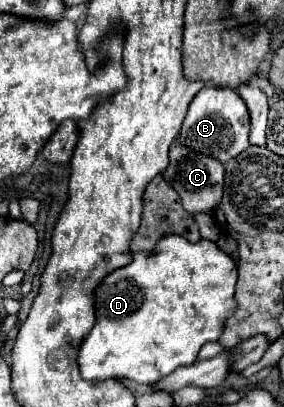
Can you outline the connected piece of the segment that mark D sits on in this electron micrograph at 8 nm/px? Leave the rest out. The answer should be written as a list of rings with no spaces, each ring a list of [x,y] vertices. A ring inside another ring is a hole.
[[[163,236],[151,252],[133,252],[133,262],[111,272],[95,292],[97,322],[79,348],[79,368],[85,380],[129,378],[139,384],[153,384],[169,372],[197,360],[203,344],[219,340],[223,324],[235,312],[237,266],[211,240],[189,242],[181,236]]]

